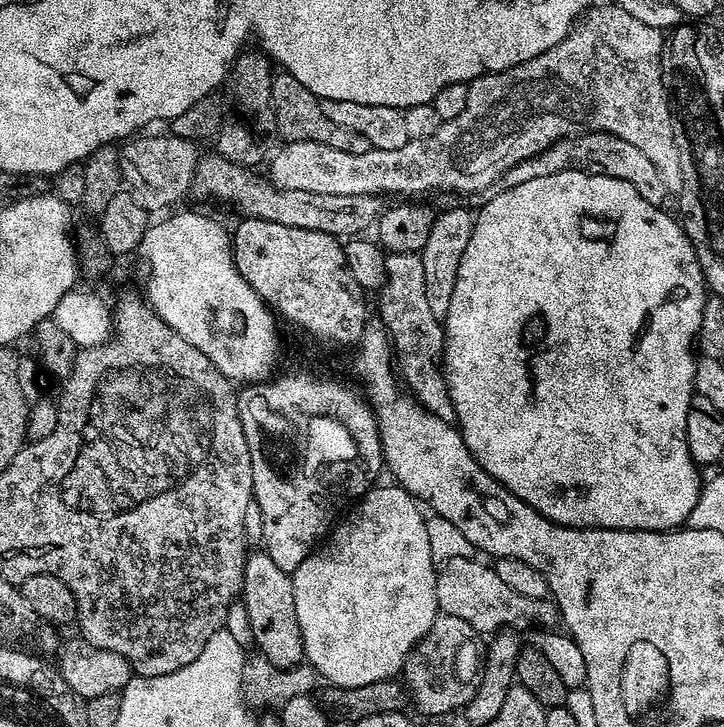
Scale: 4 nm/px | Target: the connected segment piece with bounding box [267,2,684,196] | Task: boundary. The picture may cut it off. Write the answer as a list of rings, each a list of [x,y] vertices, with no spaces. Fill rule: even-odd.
[[[608,2],[601,8],[596,6],[589,7],[588,11],[577,20],[576,25],[570,30],[570,34],[566,34],[566,38],[562,38],[562,42],[558,42],[558,46],[550,46],[550,50],[546,50],[546,54],[538,54],[538,58],[530,58],[530,62],[522,62],[518,66],[514,66],[510,70],[502,70],[501,72],[488,72],[485,76],[478,77],[477,80],[468,84],[468,93],[466,94],[466,110],[462,110],[462,114],[458,114],[458,118],[450,118],[445,120],[438,126],[438,130],[434,130],[434,134],[430,134],[426,138],[418,138],[417,140],[408,140],[406,146],[402,146],[398,150],[378,150],[369,147],[366,154],[346,154],[346,150],[334,150],[334,146],[322,146],[322,142],[288,142],[283,146],[277,147],[274,155],[271,157],[272,165],[269,166],[267,175],[273,184],[279,188],[286,190],[308,190],[310,194],[370,194],[371,196],[380,196],[384,192],[469,192],[475,194],[486,190],[486,186],[490,186],[495,180],[499,180],[504,172],[510,170],[518,162],[522,162],[526,158],[534,158],[542,150],[546,150],[554,142],[558,142],[567,136],[575,136],[581,132],[609,132],[618,138],[626,138],[626,142],[630,142],[633,146],[638,146],[638,150],[642,150],[642,154],[646,154],[646,158],[650,158],[650,162],[654,162],[658,174],[662,174],[662,182],[664,183],[664,191],[668,194],[678,194],[682,190],[684,183],[682,182],[682,158],[678,154],[678,142],[674,134],[674,126],[672,125],[672,105],[668,102],[668,91],[664,88],[662,82],[662,70],[660,69],[660,59],[664,56],[664,46],[666,36],[663,31],[654,26],[646,26],[646,22],[638,22],[638,18],[634,18],[634,14],[626,14],[626,10],[622,10],[614,2]]]

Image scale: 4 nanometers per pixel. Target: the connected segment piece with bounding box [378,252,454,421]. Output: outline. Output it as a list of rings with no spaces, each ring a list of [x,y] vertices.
[[[393,252],[385,259],[384,285],[378,290],[378,296],[379,323],[392,341],[398,357],[398,376],[403,387],[429,412],[441,420],[451,421],[454,413],[442,371],[444,329],[426,303],[426,273],[422,271],[422,262],[417,253]]]

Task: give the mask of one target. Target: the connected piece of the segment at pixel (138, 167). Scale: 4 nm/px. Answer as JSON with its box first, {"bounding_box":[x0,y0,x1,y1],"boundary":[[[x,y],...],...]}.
{"bounding_box":[119,134,198,214],"boundary":[[[140,134],[137,135],[135,138],[129,139],[127,143],[123,145],[119,149],[120,154],[120,178],[123,184],[123,187],[127,189],[127,191],[131,192],[132,197],[135,198],[137,202],[141,206],[143,206],[149,214],[156,214],[156,211],[159,210],[159,208],[168,208],[171,209],[173,206],[171,204],[176,204],[179,202],[180,199],[183,198],[184,195],[187,194],[187,192],[190,192],[190,189],[193,187],[194,184],[194,173],[196,171],[196,161],[198,159],[198,151],[196,152],[197,145],[193,143],[191,140],[187,140],[186,138],[178,138],[177,136],[171,135],[171,134],[165,134],[165,136],[144,136],[148,134]]]}

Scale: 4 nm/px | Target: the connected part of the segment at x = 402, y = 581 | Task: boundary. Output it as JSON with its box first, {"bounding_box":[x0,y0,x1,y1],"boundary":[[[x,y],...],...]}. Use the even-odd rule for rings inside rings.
{"bounding_box":[291,486,438,686],"boundary":[[[373,486],[351,505],[352,513],[341,519],[329,531],[326,539],[312,553],[304,559],[298,570],[291,572],[292,585],[294,586],[294,606],[298,610],[298,626],[302,630],[302,642],[304,643],[304,655],[307,663],[316,670],[317,677],[324,676],[329,685],[338,686],[370,686],[370,682],[382,682],[391,680],[401,675],[406,658],[412,653],[412,648],[430,630],[430,626],[436,620],[438,609],[436,607],[436,574],[438,566],[433,562],[430,554],[430,542],[426,539],[426,516],[421,505],[399,486],[392,488],[380,488]]]}

